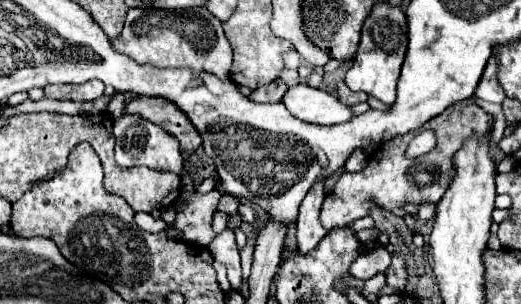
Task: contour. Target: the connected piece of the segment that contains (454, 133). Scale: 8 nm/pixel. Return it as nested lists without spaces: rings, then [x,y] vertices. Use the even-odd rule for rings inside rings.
[[[464,100],[460,104],[454,104],[446,108],[440,116],[428,120],[420,130],[432,130],[436,134],[436,146],[432,152],[418,156],[414,160],[406,158],[406,148],[408,142],[418,134],[418,132],[408,132],[404,136],[396,136],[390,142],[384,142],[374,154],[368,158],[368,164],[362,172],[342,172],[338,178],[334,190],[326,196],[322,210],[320,210],[320,222],[324,228],[334,230],[352,224],[356,218],[364,218],[370,214],[372,206],[380,206],[384,210],[394,210],[400,208],[402,204],[422,204],[422,202],[432,202],[438,204],[442,194],[446,192],[452,176],[454,176],[454,166],[452,158],[454,154],[462,148],[462,142],[470,138],[472,134],[484,136],[490,132],[494,118],[486,114],[474,100]]]

